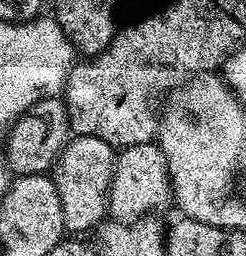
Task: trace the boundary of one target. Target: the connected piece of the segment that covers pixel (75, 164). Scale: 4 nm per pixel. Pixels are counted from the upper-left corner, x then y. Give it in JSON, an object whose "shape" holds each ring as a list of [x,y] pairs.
{"shape":[[[80,134],[72,137],[59,154],[53,167],[57,196],[61,200],[64,231],[79,236],[82,230],[94,231],[108,217],[107,193],[111,190],[111,177],[115,171],[116,147],[97,140],[97,136]]]}

